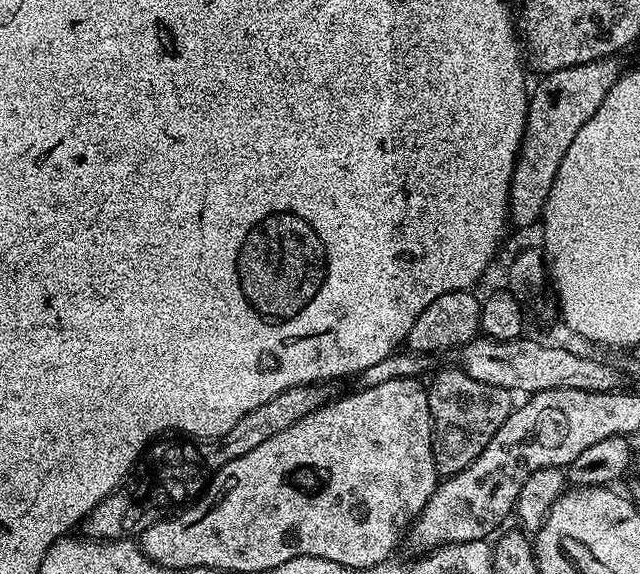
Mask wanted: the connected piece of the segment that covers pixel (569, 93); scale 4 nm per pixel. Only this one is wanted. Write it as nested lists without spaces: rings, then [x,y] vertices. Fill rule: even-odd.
[[[616,57],[595,59],[582,65],[550,71],[537,87],[531,88],[524,136],[520,152],[516,154],[508,190],[508,214],[513,224],[528,227],[543,216],[550,189],[562,165],[562,157],[566,157],[566,149],[570,149],[570,141],[578,137],[578,129],[582,129],[582,125],[594,115],[606,93],[610,93],[613,85],[620,80],[622,68],[618,60]]]

